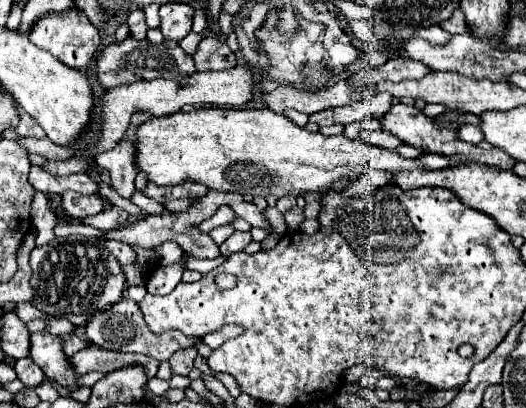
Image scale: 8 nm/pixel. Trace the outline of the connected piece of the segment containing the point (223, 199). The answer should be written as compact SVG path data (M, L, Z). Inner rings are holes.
M208 191L202 199L198 199L198 201L196 201L188 211L184 211L184 213L170 213L170 211L168 211L168 213L164 213L164 215L148 215L146 219L136 221L136 223L132 223L132 225L124 225L124 227L116 227L116 229L104 231L102 239L104 239L104 241L110 241L110 239L114 239L114 241L124 241L124 243L128 243L128 245L132 245L132 247L146 247L146 249L154 249L154 247L158 247L160 243L166 243L166 241L174 241L174 243L178 243L184 251L192 253L194 257L200 257L200 259L216 259L216 257L220 255L216 243L214 243L210 237L206 239L206 235L200 233L200 231L196 231L194 227L196 227L200 221L212 217L212 215L218 211L220 205L233 207L236 216L250 223L252 227L260 227L260 229L270 231L270 223L268 223L268 219L266 219L266 215L264 215L254 203L246 203L246 201L242 199L242 195L236 195L236 193L220 193L220 191Z

